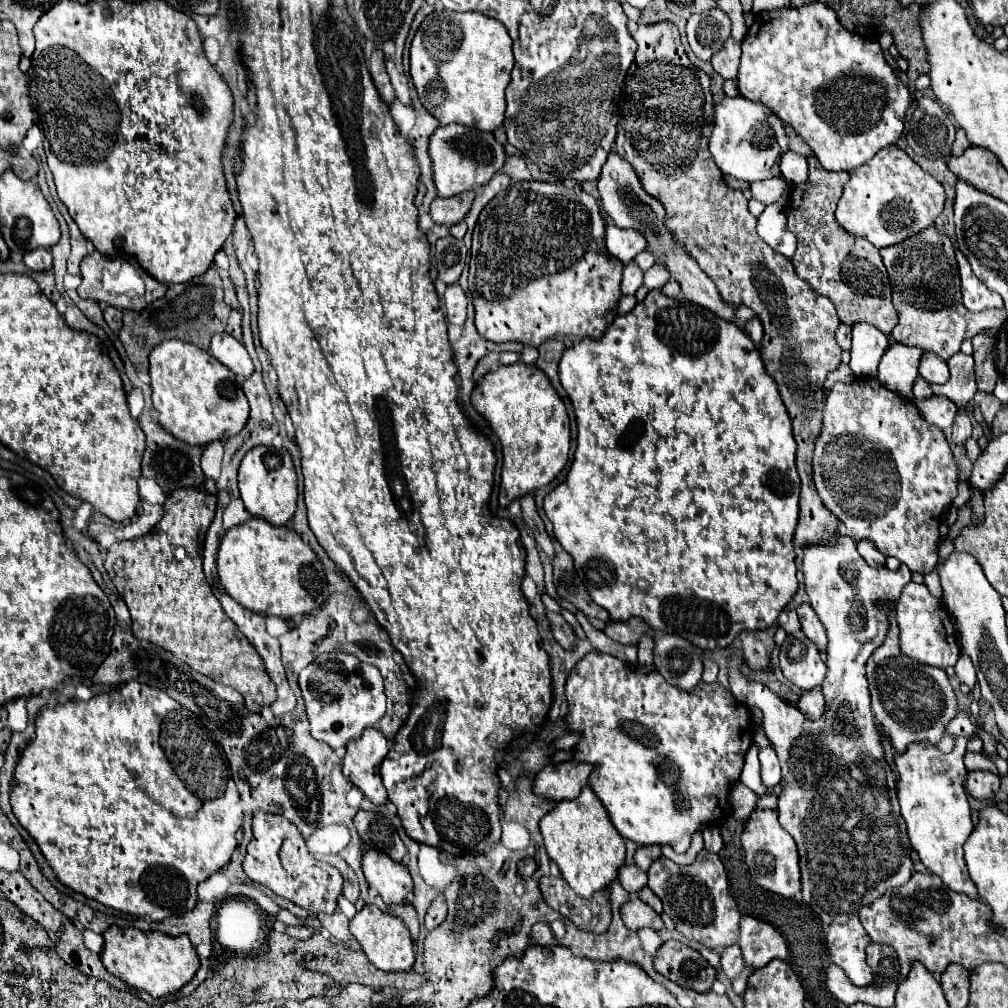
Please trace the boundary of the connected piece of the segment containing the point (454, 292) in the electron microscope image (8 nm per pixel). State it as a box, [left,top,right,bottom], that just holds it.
[443,285,467,325]

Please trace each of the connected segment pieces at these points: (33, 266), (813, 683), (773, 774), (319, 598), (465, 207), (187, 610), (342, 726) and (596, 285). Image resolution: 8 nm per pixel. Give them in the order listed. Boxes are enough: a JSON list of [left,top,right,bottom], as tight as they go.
[[23,249,53,271],[779,631,827,691],[759,745,781,789],[217,517,329,619],[429,191,475,225],[105,489,277,713],[299,651,385,749],[469,181,623,347]]

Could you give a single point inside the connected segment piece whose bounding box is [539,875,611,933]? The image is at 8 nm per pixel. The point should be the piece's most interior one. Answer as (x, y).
(595, 915)

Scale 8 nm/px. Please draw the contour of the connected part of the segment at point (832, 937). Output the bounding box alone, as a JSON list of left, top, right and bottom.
[827,917,873,987]

